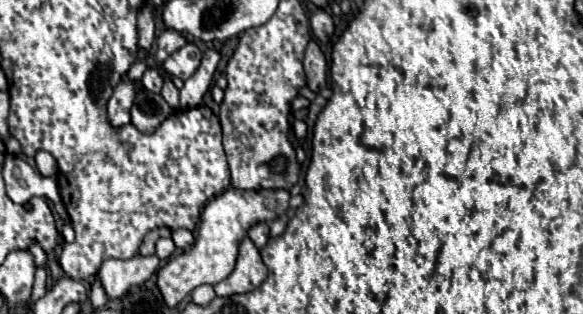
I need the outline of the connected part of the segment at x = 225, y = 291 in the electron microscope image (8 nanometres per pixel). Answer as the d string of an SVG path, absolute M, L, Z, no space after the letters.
M245 236L239 244L239 256L237 266L231 272L229 278L215 284L217 296L233 296L233 294L247 294L263 284L267 278L267 268L259 256L259 250L255 244Z

